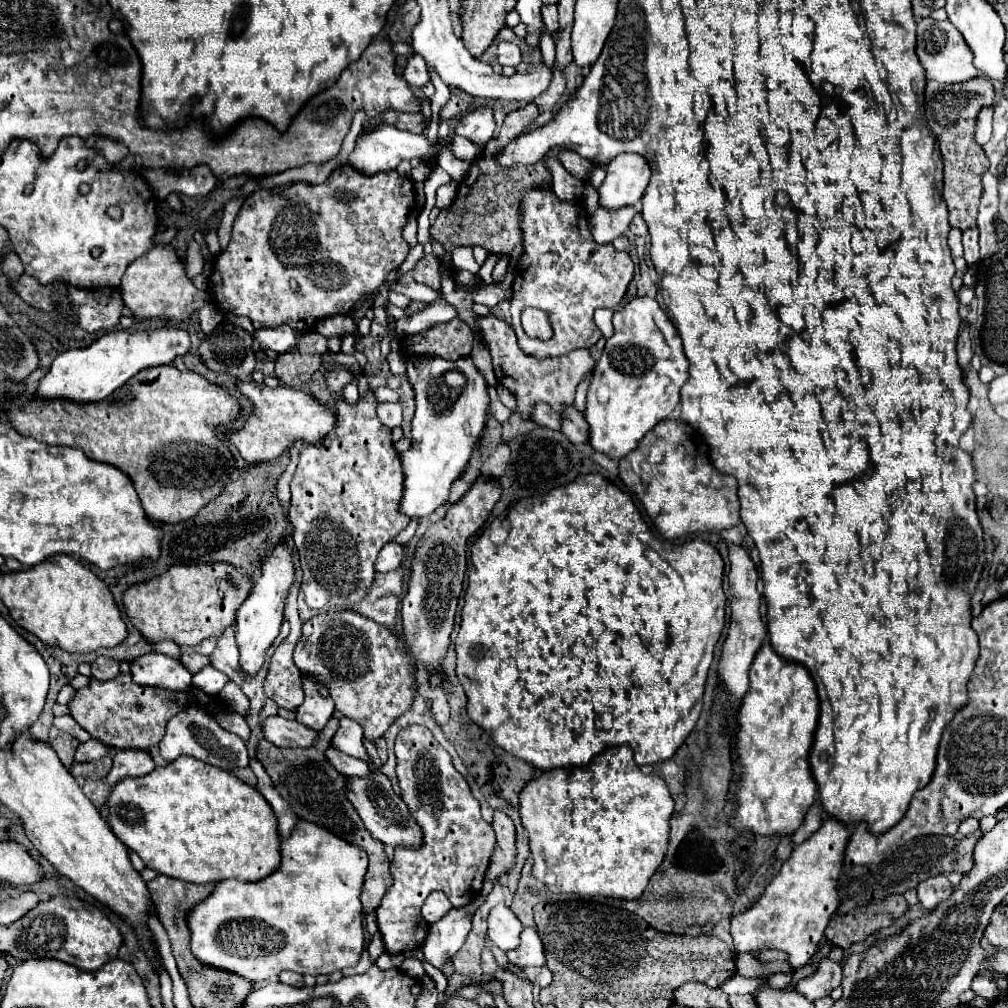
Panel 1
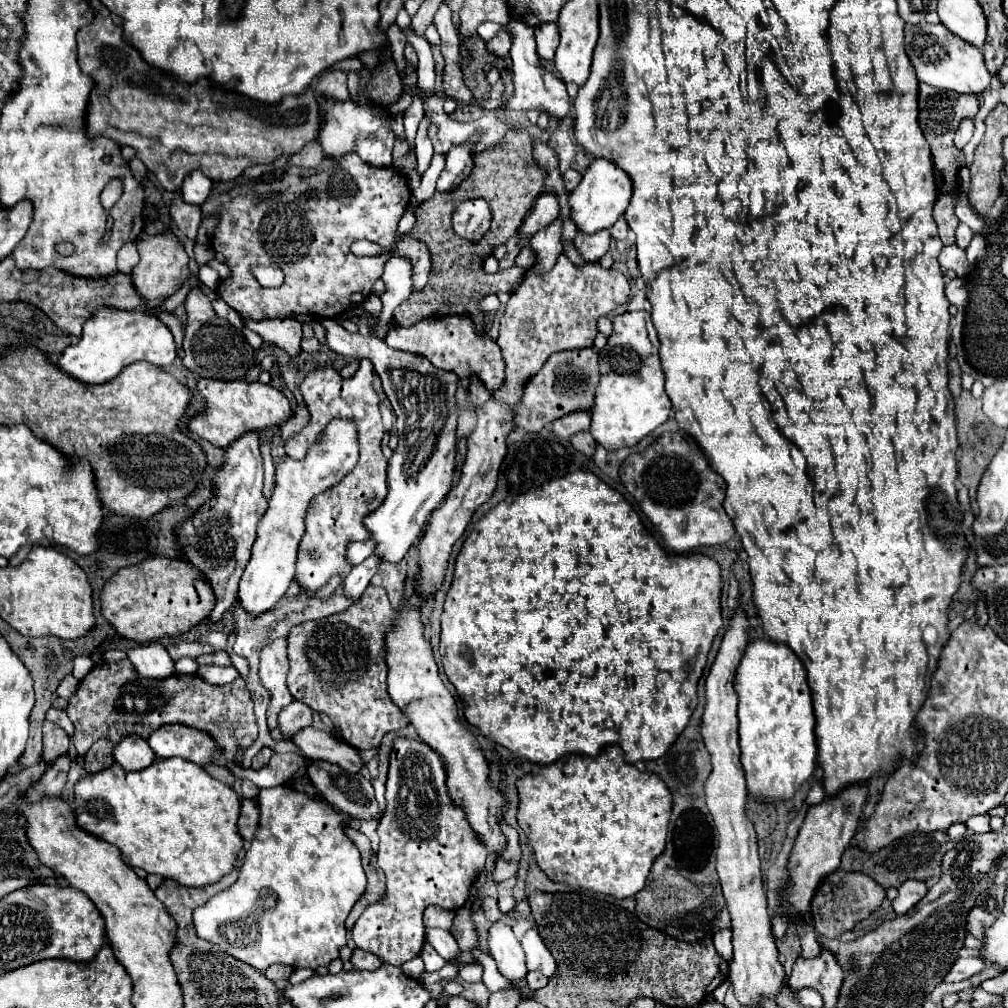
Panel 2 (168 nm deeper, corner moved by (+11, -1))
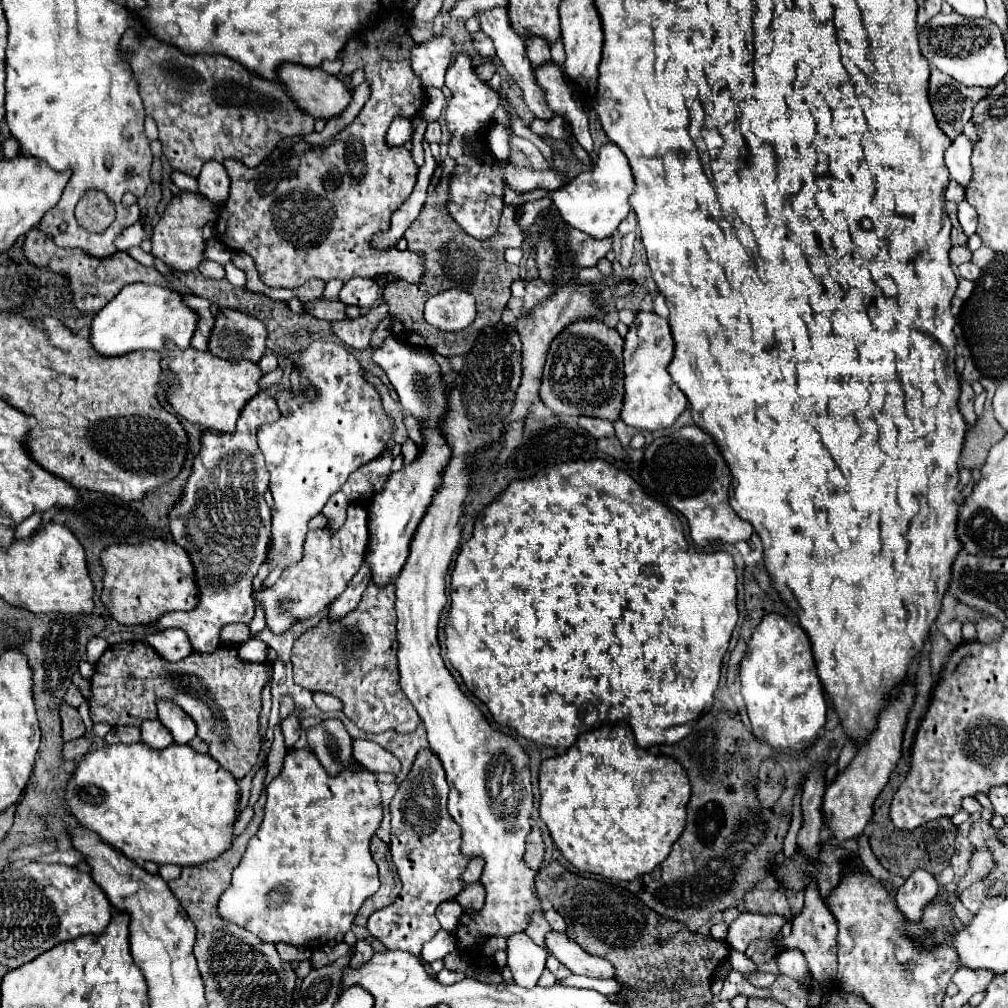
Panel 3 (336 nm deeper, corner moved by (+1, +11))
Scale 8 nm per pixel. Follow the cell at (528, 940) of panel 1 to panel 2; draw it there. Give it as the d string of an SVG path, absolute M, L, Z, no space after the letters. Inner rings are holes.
M535 928L527 930L527 934L521 940L521 946L527 954L529 970L537 970L537 972L545 974L547 978L557 974L557 962L555 962L553 954L549 952L549 948L545 946L545 942L541 940L541 936Z

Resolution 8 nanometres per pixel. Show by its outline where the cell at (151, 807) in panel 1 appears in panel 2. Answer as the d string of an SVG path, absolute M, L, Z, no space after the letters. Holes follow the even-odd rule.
M157 758L153 766L141 772L125 772L119 764L113 764L93 776L87 774L75 784L73 800L77 826L87 834L117 846L127 866L171 878L183 886L213 884L233 870L239 852L243 850L243 838L237 834L239 808L241 802L231 786L211 778L201 766L181 758Z

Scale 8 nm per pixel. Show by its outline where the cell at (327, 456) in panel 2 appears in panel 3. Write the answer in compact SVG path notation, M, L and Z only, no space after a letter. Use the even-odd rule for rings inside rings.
M317 340L301 356L295 356L295 362L301 372L303 392L307 386L315 386L319 400L309 404L303 392L299 396L279 392L275 400L281 418L257 432L259 448L271 472L269 490L273 494L269 570L285 570L303 558L309 520L321 512L331 494L341 490L353 470L377 458L393 438L377 390L363 380L361 364L345 346Z

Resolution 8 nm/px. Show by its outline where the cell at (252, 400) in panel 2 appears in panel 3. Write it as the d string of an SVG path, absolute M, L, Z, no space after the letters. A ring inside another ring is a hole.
M167 342L167 350L173 352L173 358L167 360L169 370L177 374L179 386L171 388L167 392L167 400L173 406L173 410L195 424L201 424L203 428L219 430L223 434L235 432L235 422L243 410L243 406L259 394L259 380L263 378L263 372L253 362L227 362L223 358L211 356L209 352L199 352L193 348L179 350L177 346L171 346Z

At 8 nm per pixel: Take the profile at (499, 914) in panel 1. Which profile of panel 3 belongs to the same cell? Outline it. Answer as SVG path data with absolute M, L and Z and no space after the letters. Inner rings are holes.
M515 932L507 938L507 966L513 972L515 984L533 988L545 970L547 952L537 946L527 932Z

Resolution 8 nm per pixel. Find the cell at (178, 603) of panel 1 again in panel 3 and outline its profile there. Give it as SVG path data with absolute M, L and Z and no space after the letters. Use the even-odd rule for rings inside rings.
M147 540L143 544L111 544L101 552L105 568L101 600L111 616L125 626L155 624L157 618L177 610L193 610L199 602L195 568L189 554L175 542Z

